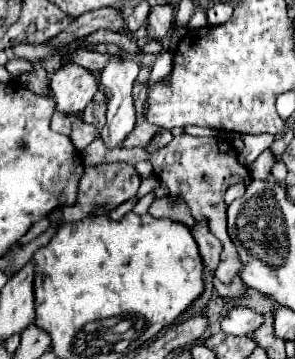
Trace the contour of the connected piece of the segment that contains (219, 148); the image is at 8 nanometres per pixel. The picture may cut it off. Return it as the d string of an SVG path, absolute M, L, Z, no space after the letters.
M181 135L173 137L173 141L155 151L149 153L147 157L153 163L155 175L169 187L171 195L183 197L185 203L189 205L193 217L197 221L207 221L211 233L223 243L221 251L221 261L215 271L215 277L221 283L231 283L233 277L239 277L239 269L243 263L239 261L239 253L235 253L235 245L231 237L227 235L227 217L225 217L225 201L223 195L227 187L235 183L249 183L251 175L249 171L237 161L237 151L233 149L231 143L217 139L217 137L193 137L193 135Z

